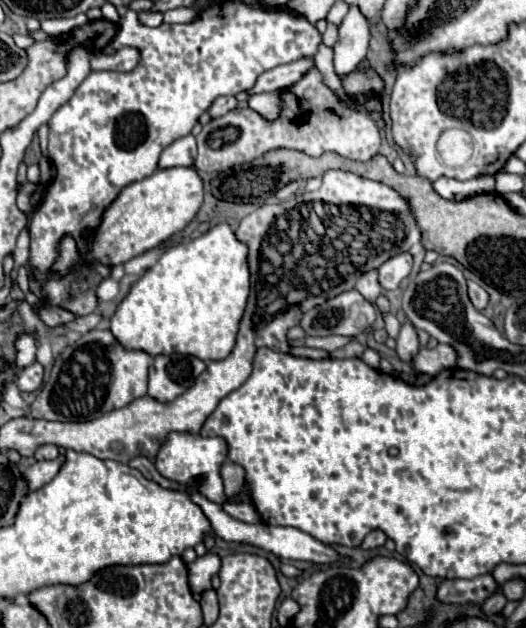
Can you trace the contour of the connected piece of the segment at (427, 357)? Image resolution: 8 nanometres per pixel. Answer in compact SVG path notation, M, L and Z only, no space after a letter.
M438 344L436 348L420 348L420 352L412 358L414 372L428 376L436 376L440 370L454 366L456 366L456 352L444 344Z

